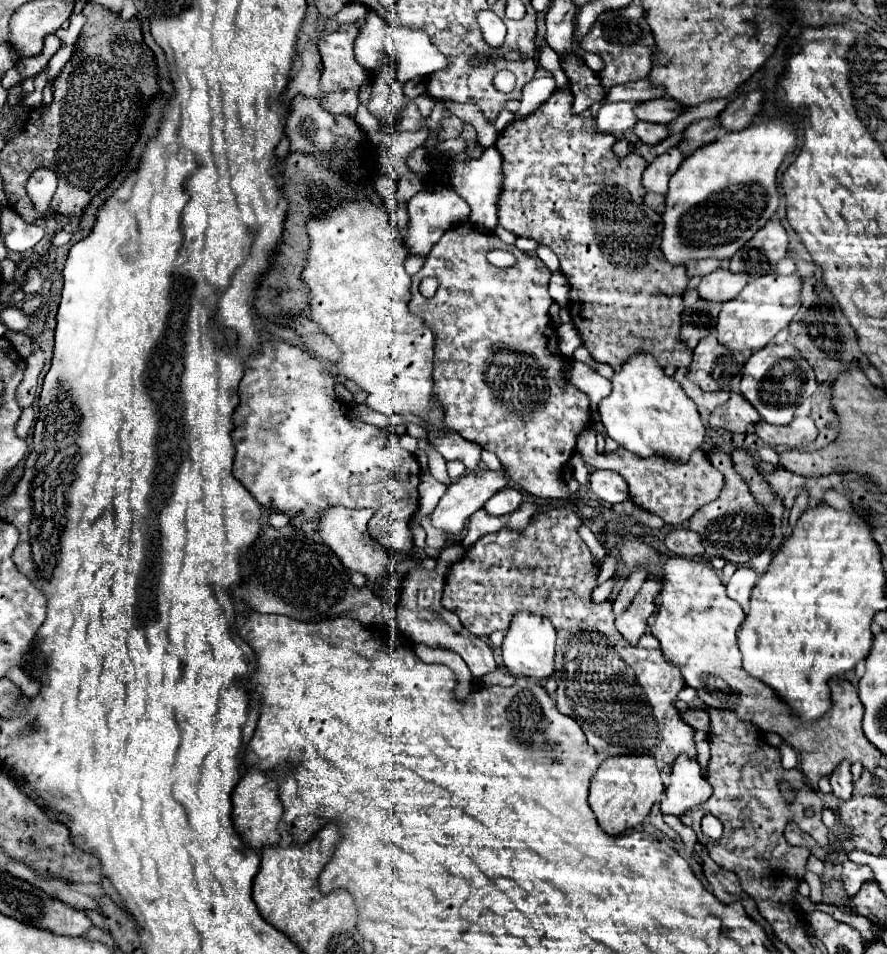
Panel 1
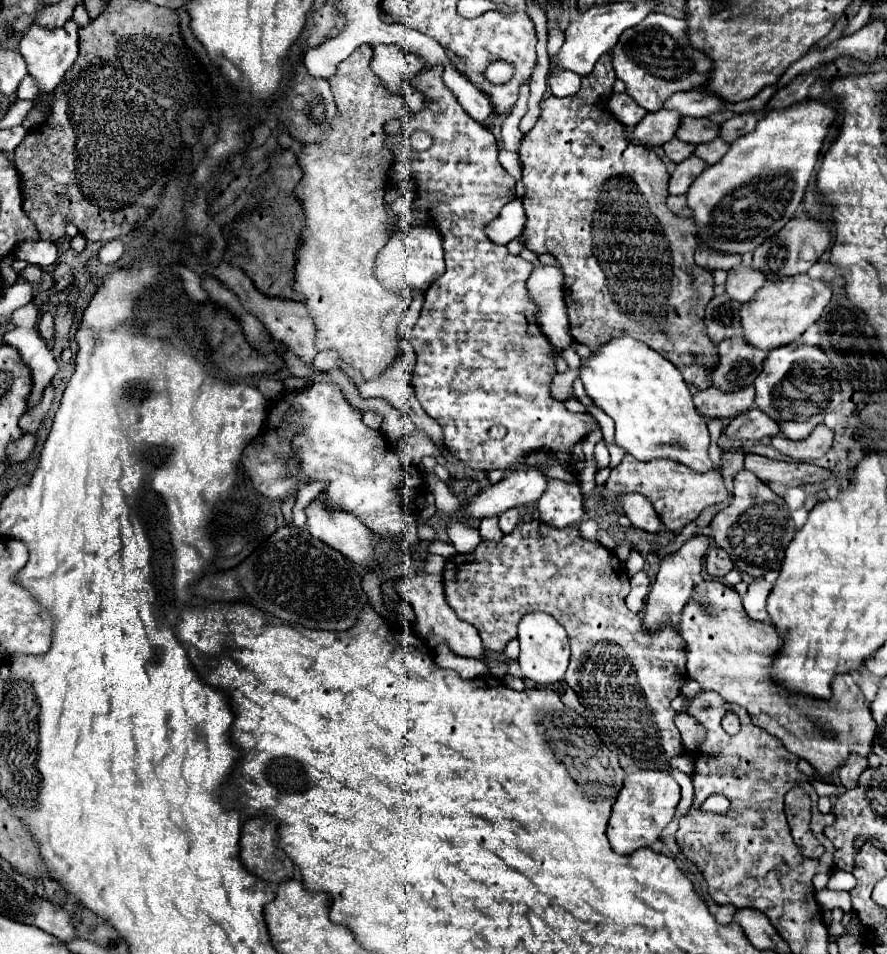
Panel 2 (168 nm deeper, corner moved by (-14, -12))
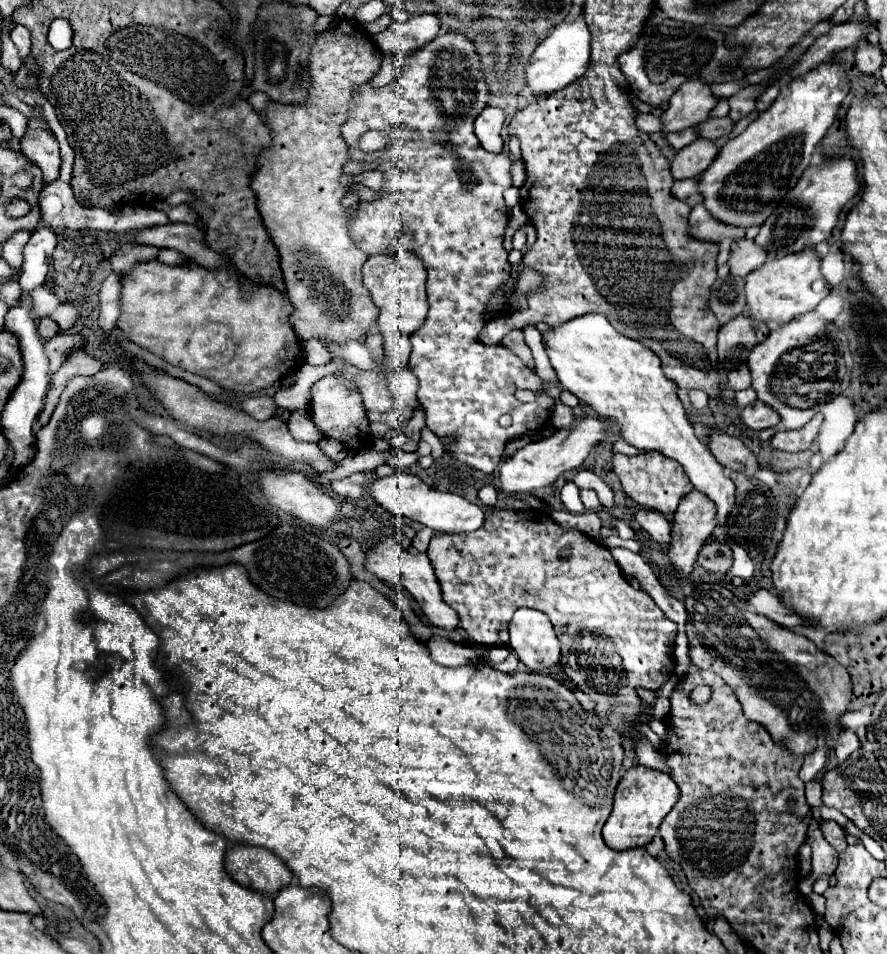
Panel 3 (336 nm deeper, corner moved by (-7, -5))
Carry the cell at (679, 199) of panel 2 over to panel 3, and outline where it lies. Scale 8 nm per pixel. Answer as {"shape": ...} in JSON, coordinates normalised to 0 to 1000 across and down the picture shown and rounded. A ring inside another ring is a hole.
{"shape":[[[773,187],[773,189],[762,189],[758,195],[758,203],[764,210],[771,210],[778,216],[789,214],[794,208],[787,203],[787,187]]]}

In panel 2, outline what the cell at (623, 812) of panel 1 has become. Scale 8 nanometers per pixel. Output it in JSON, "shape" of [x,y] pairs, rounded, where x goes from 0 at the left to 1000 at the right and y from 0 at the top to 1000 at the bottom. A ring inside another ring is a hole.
{"shape":[[[716,808],[705,814],[702,827],[696,833],[696,840],[689,848],[684,863],[684,879],[693,894],[711,896],[716,890],[732,888],[738,879],[745,877],[745,871],[752,867],[761,854],[766,842],[766,823],[754,808]]]}

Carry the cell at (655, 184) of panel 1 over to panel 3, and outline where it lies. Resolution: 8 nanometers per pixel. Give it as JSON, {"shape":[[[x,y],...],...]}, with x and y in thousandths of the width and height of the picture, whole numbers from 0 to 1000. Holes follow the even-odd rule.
{"shape":[[[794,145],[782,147],[771,157],[767,157],[762,161],[762,166],[758,168],[758,184],[762,189],[789,184],[803,172],[803,168],[809,164],[809,159],[812,159],[812,155],[805,149],[794,147]]]}

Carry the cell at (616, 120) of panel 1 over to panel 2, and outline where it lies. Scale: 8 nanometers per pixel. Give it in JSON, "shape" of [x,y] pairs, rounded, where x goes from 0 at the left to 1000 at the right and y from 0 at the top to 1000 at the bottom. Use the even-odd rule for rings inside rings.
{"shape":[[[743,114],[738,118],[729,118],[723,125],[723,129],[718,129],[711,135],[711,144],[714,144],[714,148],[718,148],[723,152],[743,154],[761,142],[766,127],[768,127],[768,121],[763,116]]]}

